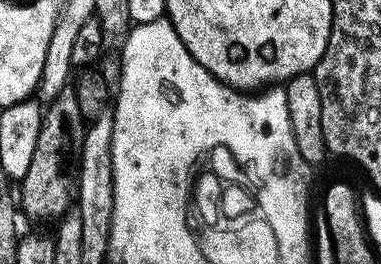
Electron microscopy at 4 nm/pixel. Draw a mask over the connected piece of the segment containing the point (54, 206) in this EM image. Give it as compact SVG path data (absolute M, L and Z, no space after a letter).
M66 88L61 91L58 98L52 99L44 107L41 115L41 127L39 128L39 140L35 140L35 156L31 156L31 168L27 168L27 176L19 180L21 186L21 210L29 218L37 222L49 222L60 219L71 206L71 182L65 179L65 165L69 157L74 157L75 147L83 137L83 119L79 112L79 100L72 89Z

